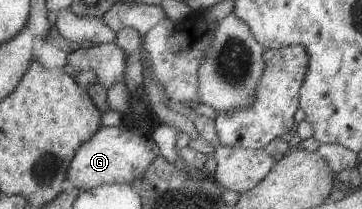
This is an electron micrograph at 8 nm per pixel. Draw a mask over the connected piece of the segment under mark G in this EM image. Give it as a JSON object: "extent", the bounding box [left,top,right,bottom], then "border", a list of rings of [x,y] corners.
{"extent":[66,125,159,192],"border":[[[124,125],[100,126],[89,140],[81,143],[74,152],[66,170],[66,185],[72,185],[81,192],[102,184],[128,184],[140,178],[149,163],[159,155],[159,149],[149,134]]]}

